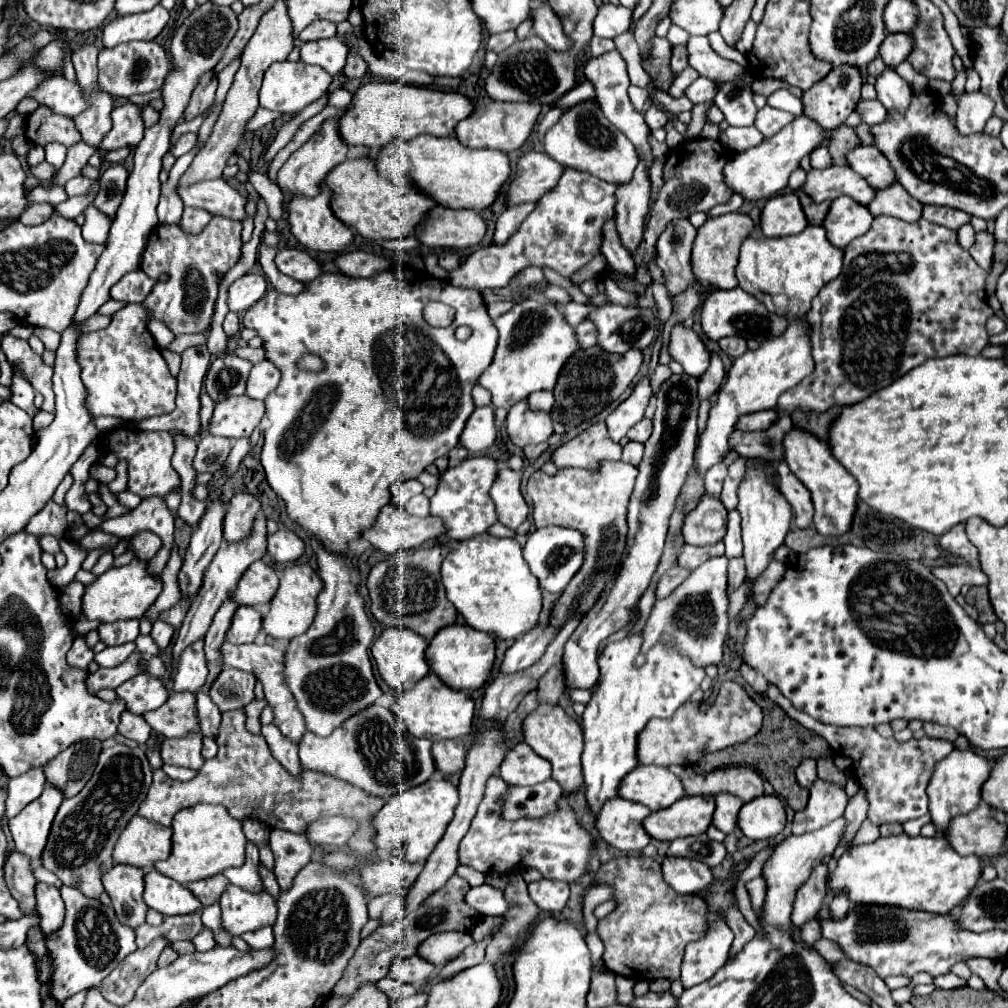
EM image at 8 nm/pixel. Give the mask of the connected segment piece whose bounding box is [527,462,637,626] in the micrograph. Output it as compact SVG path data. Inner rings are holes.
M625 462L603 464L603 468L597 474L583 472L579 468L565 468L559 470L555 476L547 476L539 470L529 478L527 494L533 502L535 526L567 526L587 536L583 568L573 576L571 584L567 584L561 598L557 600L551 612L553 624L563 626L571 610L587 612L595 604L597 596L603 592L605 582L613 578L617 560L625 548L627 504L633 492L635 478L637 468Z

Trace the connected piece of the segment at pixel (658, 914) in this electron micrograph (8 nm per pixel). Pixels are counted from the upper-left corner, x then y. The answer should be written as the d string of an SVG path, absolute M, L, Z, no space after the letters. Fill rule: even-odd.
M623 856L623 858L613 858L613 860L601 864L591 886L599 886L599 884L611 886L613 888L611 900L617 902L615 910L611 914L607 914L603 920L599 920L599 924L597 924L597 934L605 946L603 964L607 966L607 970L611 970L619 976L623 974L635 982L639 982L639 980L653 982L659 978L669 978L669 980L679 978L679 968L683 962L683 948L689 942L699 940L699 936L703 936L703 932L705 932L707 904L703 904L703 898L697 894L675 894L663 882L659 862L655 862L653 858L647 858L647 856Z

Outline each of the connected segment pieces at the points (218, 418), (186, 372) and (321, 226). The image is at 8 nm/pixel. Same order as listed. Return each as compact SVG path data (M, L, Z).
M229 396L223 402L215 402L215 410L207 432L225 438L251 436L253 428L261 422L265 406L249 396Z
M205 344L195 346L195 348L187 348L183 352L183 362L181 362L181 372L177 376L177 408L167 414L167 416L151 416L139 422L139 426L143 430L167 430L171 434L183 434L187 438L197 440L199 438L199 430L201 430L201 422L199 422L199 410L201 410L201 400L199 400L199 392L201 392L201 384L203 378L207 374L209 362L211 362L211 354L207 350Z
M321 184L321 192L315 198L293 198L287 204L287 222L291 226L293 236L307 248L313 252L323 252L323 254L337 254L337 252L345 252L351 244L353 244L353 234L351 230L341 224L331 208L329 208L329 190L325 188L325 184Z

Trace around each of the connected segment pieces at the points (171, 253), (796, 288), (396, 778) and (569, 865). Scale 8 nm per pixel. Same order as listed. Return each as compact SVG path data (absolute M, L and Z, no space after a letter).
M213 216L211 224L199 236L187 236L179 226L157 226L149 236L149 246L141 258L141 270L157 280L167 274L165 282L157 282L143 300L143 308L153 320L161 320L175 336L209 332L217 302L219 276L229 272L241 258L241 224Z
M807 226L803 232L795 236L783 238L759 238L749 236L741 244L739 264L737 264L737 280L739 286L753 294L759 302L763 302L769 312L785 316L787 320L801 320L809 308L811 300L819 294L819 290L839 276L843 266L843 250L829 244L825 238L823 226Z
M373 704L367 712L359 712L359 716L347 720L347 724L327 738L305 732L299 744L299 758L303 770L329 774L365 790L369 796L389 800L393 794L415 788L435 774L431 746L429 740L411 736L389 708Z
M493 774L491 780L487 780L483 802L479 804L479 812L475 820L471 822L469 832L463 836L459 844L459 862L465 866L471 866L483 874L499 872L499 874L511 874L521 872L525 868L537 868L543 878L549 880L565 880L575 882L579 876L585 874L593 852L595 852L595 840L591 832L587 832L573 808L565 798L557 802L557 810L545 814L543 818L519 818L519 820L505 820L503 818L503 798L509 792L509 786L501 780L501 776Z

